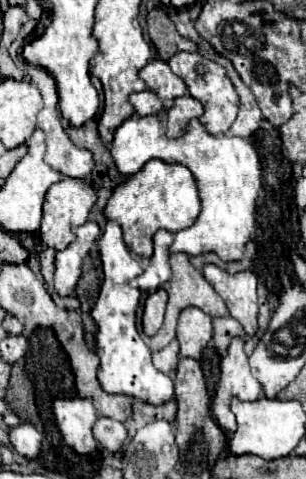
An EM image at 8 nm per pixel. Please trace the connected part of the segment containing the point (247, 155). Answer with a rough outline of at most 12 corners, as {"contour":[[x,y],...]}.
{"contour":[[129,117],[111,157],[135,175],[157,157],[195,175],[201,213],[171,253],[243,259],[257,231],[261,163],[251,139],[181,139]]}

